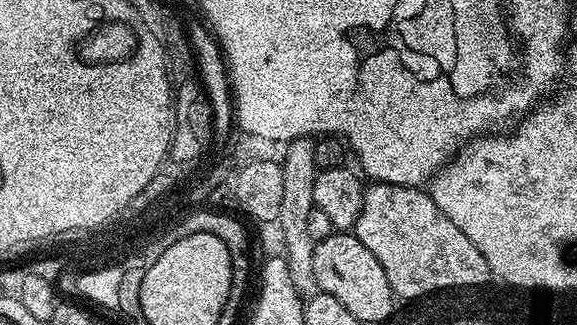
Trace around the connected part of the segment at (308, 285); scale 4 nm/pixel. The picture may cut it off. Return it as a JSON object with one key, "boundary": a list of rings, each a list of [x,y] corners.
{"boundary":[[[301,136],[299,139],[288,141],[287,154],[281,163],[283,170],[282,205],[279,206],[277,222],[283,230],[285,250],[291,282],[298,292],[309,294],[315,288],[314,240],[307,234],[307,219],[315,207],[314,182],[319,178],[319,169],[314,158],[316,141],[312,137]]]}

